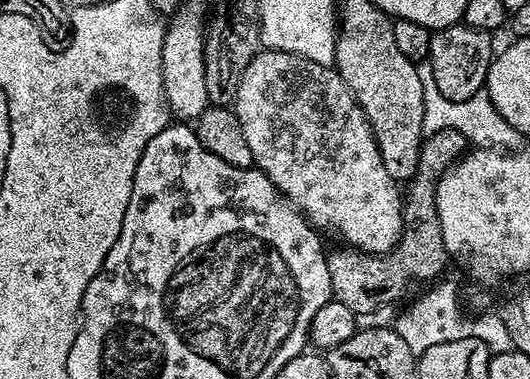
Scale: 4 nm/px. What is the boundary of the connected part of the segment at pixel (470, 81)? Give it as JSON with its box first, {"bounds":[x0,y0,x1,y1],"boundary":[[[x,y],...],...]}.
{"bounds":[427,24,495,102],"boundary":[[[464,24],[434,30],[432,35],[427,61],[433,69],[435,88],[439,88],[441,95],[452,102],[465,102],[471,96],[482,93],[495,57],[494,35],[488,30],[476,30]]]}

